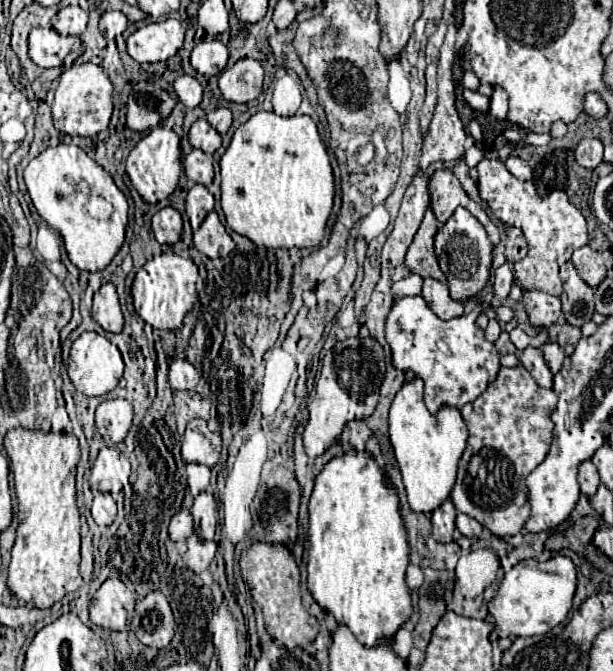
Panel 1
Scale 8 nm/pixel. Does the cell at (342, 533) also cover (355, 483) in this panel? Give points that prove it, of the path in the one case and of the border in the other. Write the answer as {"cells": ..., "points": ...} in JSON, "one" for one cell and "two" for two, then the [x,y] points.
{"cells":"one","points":[[348,508]]}

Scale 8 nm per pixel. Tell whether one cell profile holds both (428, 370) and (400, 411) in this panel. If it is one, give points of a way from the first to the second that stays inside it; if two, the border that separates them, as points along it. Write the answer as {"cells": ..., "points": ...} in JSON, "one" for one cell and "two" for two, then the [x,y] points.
{"cells":"two","points":[[416,376],[423,379],[423,398],[426,407],[433,414],[436,414],[441,409],[441,406],[445,404],[457,407],[460,410]]}

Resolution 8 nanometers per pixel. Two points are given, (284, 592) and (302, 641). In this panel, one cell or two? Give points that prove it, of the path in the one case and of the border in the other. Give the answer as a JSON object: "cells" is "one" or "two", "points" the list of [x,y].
{"cells":"one","points":[[289,618]]}

